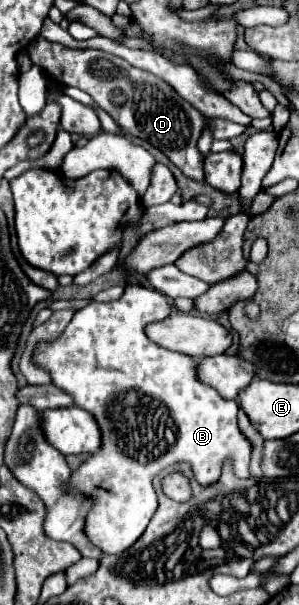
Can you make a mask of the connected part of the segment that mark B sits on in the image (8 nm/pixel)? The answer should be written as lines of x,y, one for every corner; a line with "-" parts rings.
127,285
119,299
108,303
93,302
89,307
78,310
57,341
41,343
35,351
35,359
49,369
53,383
73,395
75,405
93,413
101,425
103,447
73,473
71,485
79,493
95,499
95,505
87,515
85,533
103,553
123,553
143,535
159,505
151,483
159,473
159,465
189,461
193,465
195,479
201,485
211,485
221,477
223,459
233,457
235,475
241,479
251,477
251,445
237,425
237,401
221,397
211,385
199,381
199,359
167,351
145,335
145,327
149,323
169,317
171,311
171,301
159,291
142,285

